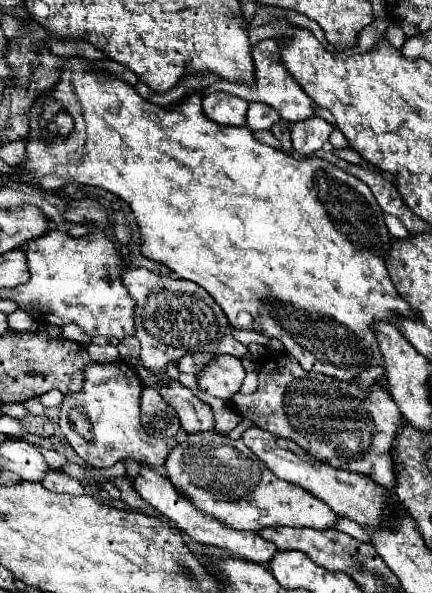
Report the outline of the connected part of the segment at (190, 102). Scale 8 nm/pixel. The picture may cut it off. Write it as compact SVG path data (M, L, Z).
M68 58L64 60L62 68L62 78L54 84L50 90L50 96L58 100L66 112L74 118L74 132L66 138L52 138L52 144L48 140L44 142L28 142L26 144L26 172L18 172L16 176L22 182L34 182L42 186L44 190L56 190L68 184L76 186L98 186L104 188L116 196L120 196L124 202L130 204L136 222L140 226L142 234L142 254L148 256L150 260L156 260L172 270L176 278L192 280L200 284L214 300L216 304L224 310L228 316L230 324L240 330L254 330L262 332L268 338L278 338L286 352L292 354L304 370L320 372L332 378L338 378L342 382L356 382L360 390L372 390L374 386L386 388L386 368L384 368L384 358L378 350L376 334L372 332L374 322L392 322L394 316L404 316L404 318L416 318L416 312L398 296L388 270L386 270L386 254L390 252L392 246L392 236L384 224L384 214L372 198L372 192L364 182L360 182L356 176L346 174L338 166L332 166L330 162L322 158L302 158L298 160L292 154L286 154L282 150L270 148L266 144L260 144L252 138L252 132L246 126L240 128L230 128L230 126L220 126L212 120L208 120L202 112L202 96L192 94L184 98L174 110L164 110L162 106L150 104L144 98L136 94L136 90L120 80L112 80L104 74L90 72L90 60L82 58Z

